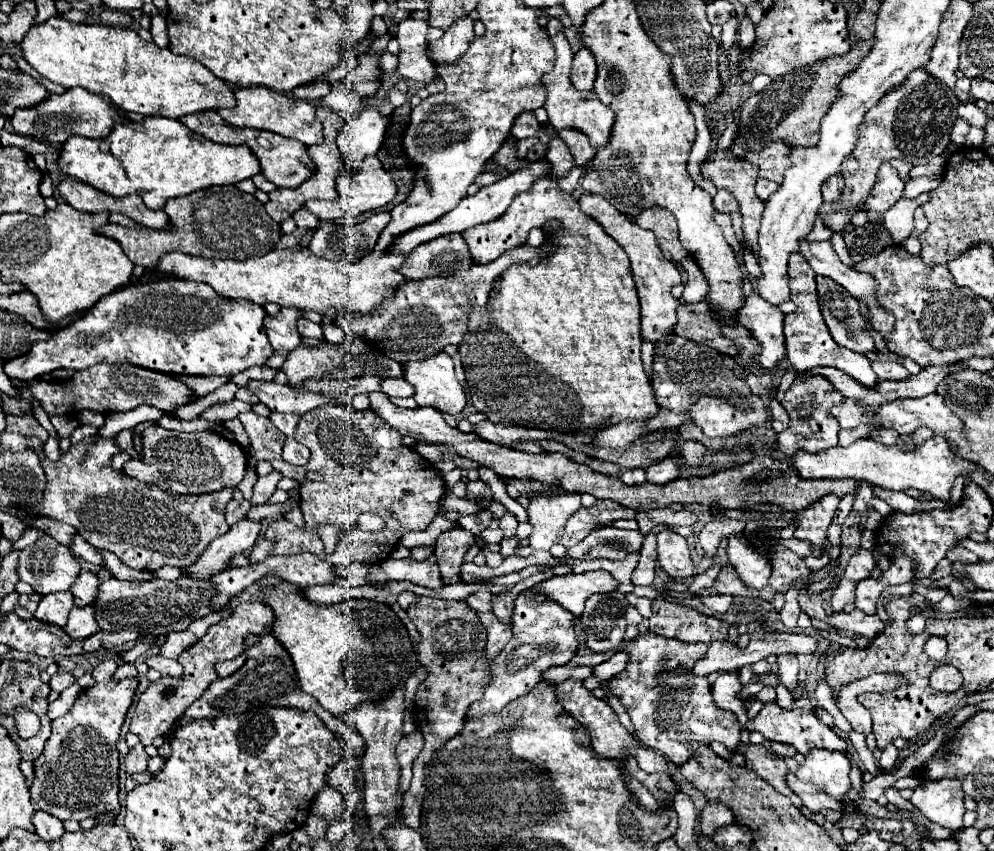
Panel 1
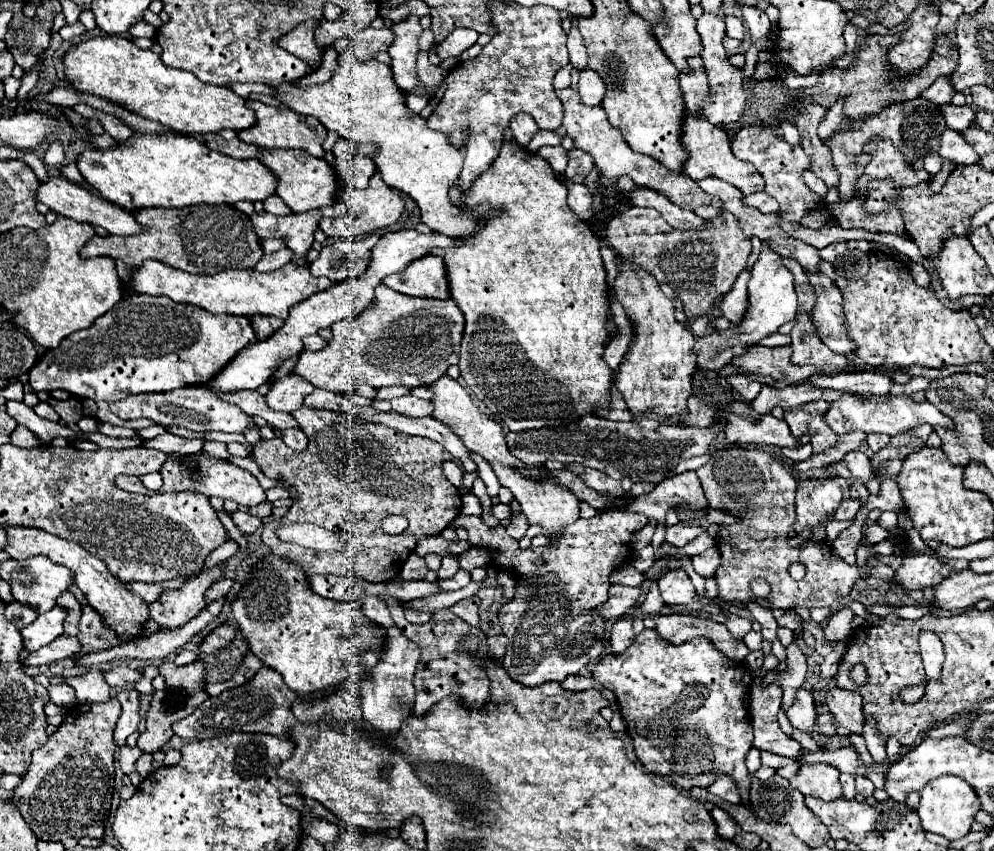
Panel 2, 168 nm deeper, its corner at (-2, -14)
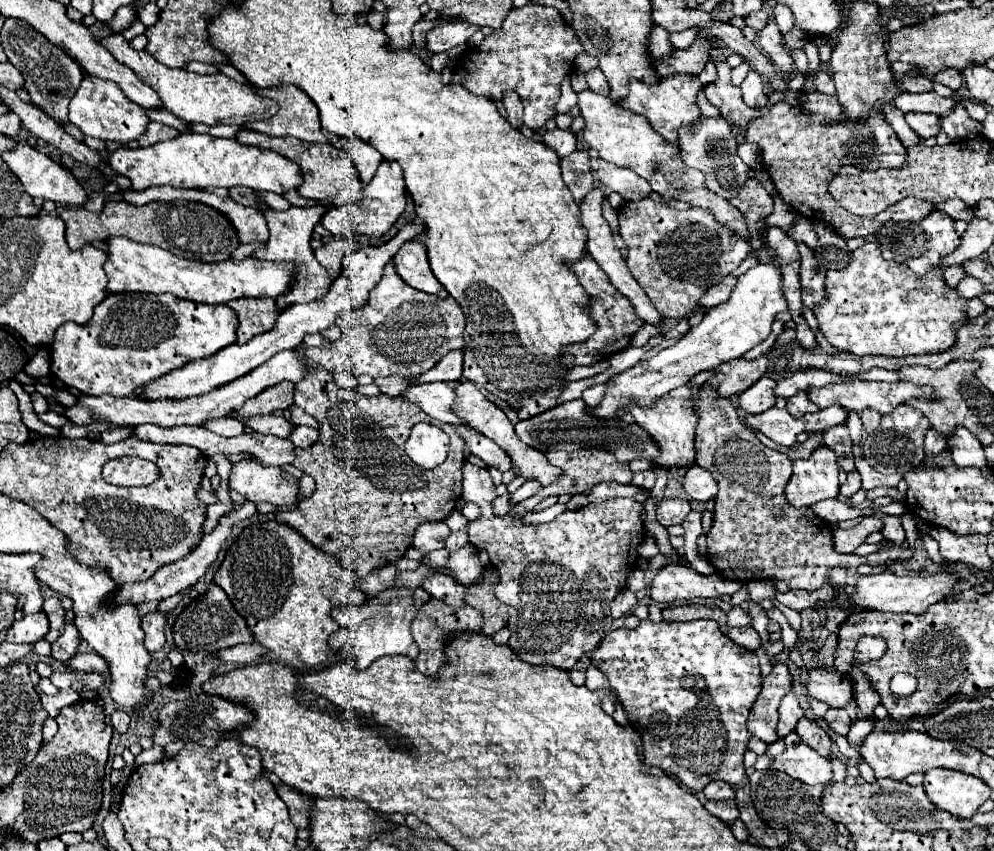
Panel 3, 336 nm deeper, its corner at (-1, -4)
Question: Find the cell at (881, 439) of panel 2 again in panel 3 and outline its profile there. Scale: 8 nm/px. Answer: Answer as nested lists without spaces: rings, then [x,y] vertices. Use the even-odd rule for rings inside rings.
[[[865,410],[865,412],[861,412],[861,420],[863,420],[863,428],[867,432],[873,432],[881,422],[881,414],[877,410]]]

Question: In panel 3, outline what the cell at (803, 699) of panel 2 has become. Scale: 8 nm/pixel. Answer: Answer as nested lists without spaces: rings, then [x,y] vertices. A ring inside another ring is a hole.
[[[801,718],[801,722],[797,724],[797,730],[799,738],[813,750],[817,750],[821,756],[831,756],[831,738],[827,736],[825,730],[821,730],[815,722],[807,720],[807,718]]]

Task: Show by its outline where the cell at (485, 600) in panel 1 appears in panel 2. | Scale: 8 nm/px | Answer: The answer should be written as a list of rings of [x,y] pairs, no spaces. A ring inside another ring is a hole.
[[[472,596],[468,600],[460,600],[458,604],[452,606],[452,612],[456,616],[460,616],[462,620],[466,620],[470,626],[478,626],[478,622],[480,622],[478,610],[480,610],[480,598],[478,596]]]

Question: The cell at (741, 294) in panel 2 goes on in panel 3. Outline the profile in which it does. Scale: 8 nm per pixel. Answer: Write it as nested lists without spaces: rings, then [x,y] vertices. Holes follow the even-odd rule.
[[[725,276],[719,284],[715,284],[713,288],[709,288],[705,292],[705,296],[701,296],[699,304],[701,306],[707,306],[707,308],[713,308],[717,304],[723,304],[729,300],[729,294],[731,294],[731,284],[737,284],[737,278],[735,276]]]

